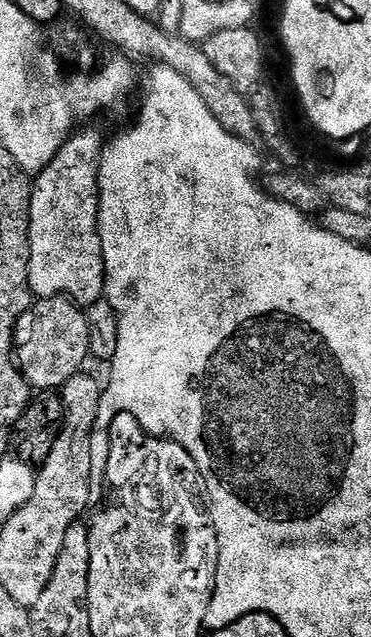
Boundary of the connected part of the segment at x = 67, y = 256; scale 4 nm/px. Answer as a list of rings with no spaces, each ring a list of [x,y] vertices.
[[[95,129],[86,132],[74,131],[62,143],[59,154],[42,172],[36,173],[30,194],[30,234],[29,234],[29,289],[34,297],[48,298],[63,296],[74,304],[88,306],[105,295],[105,255],[99,234],[99,170],[101,150],[106,137],[101,137]]]

